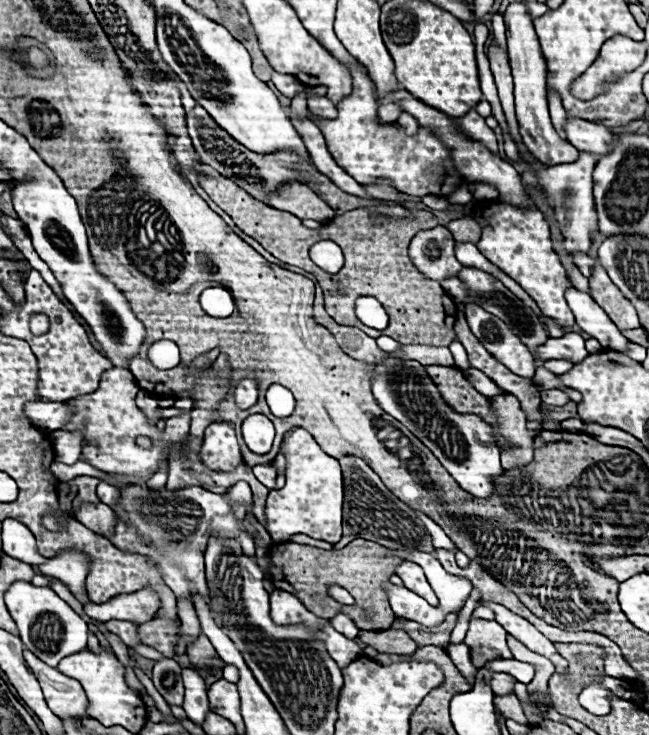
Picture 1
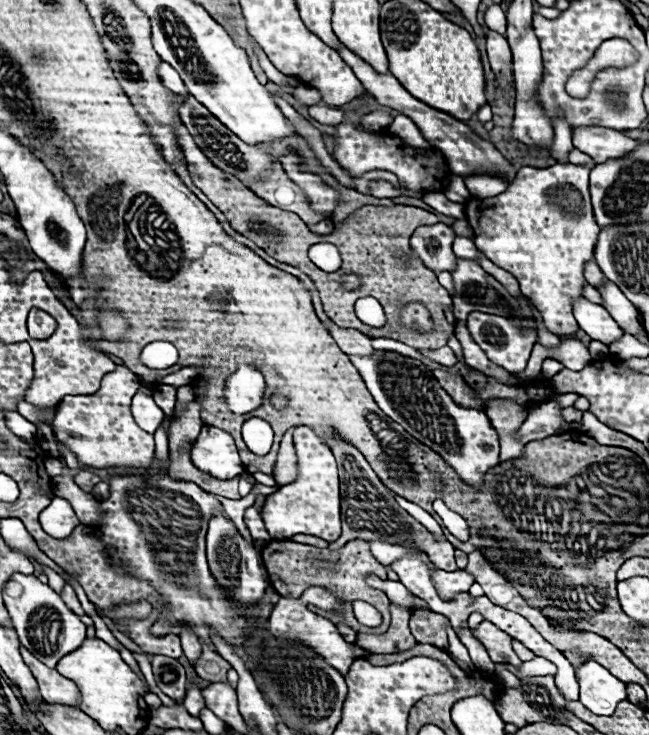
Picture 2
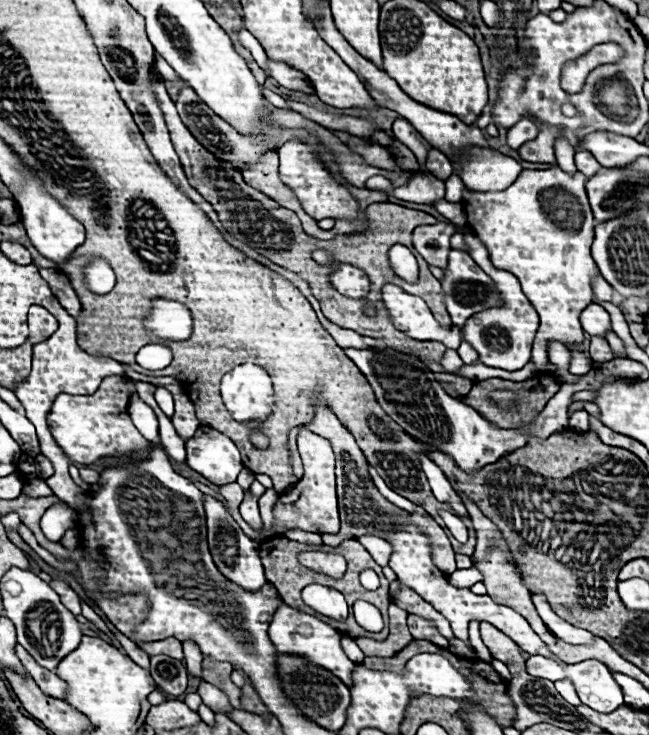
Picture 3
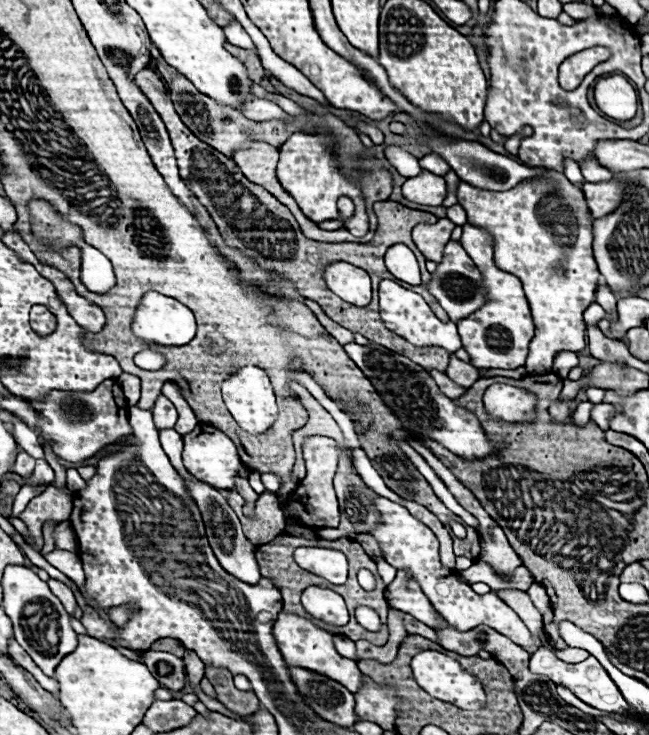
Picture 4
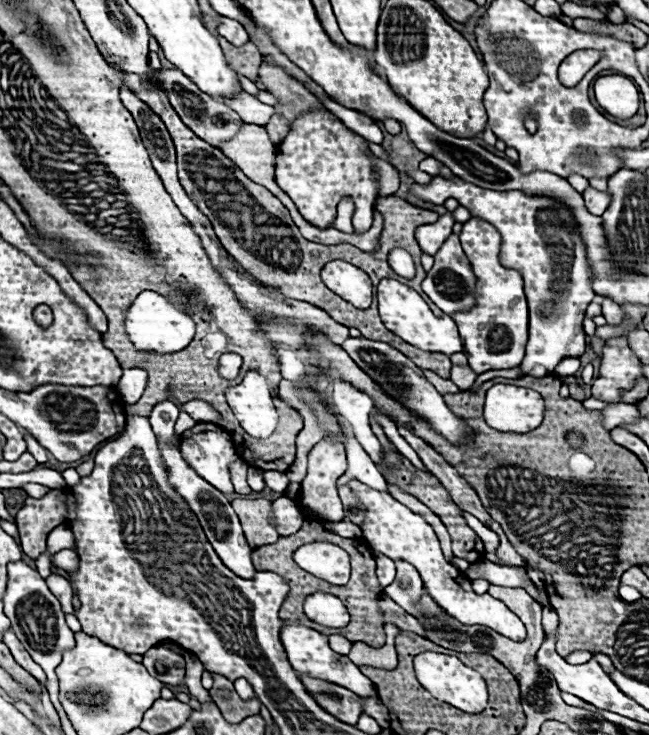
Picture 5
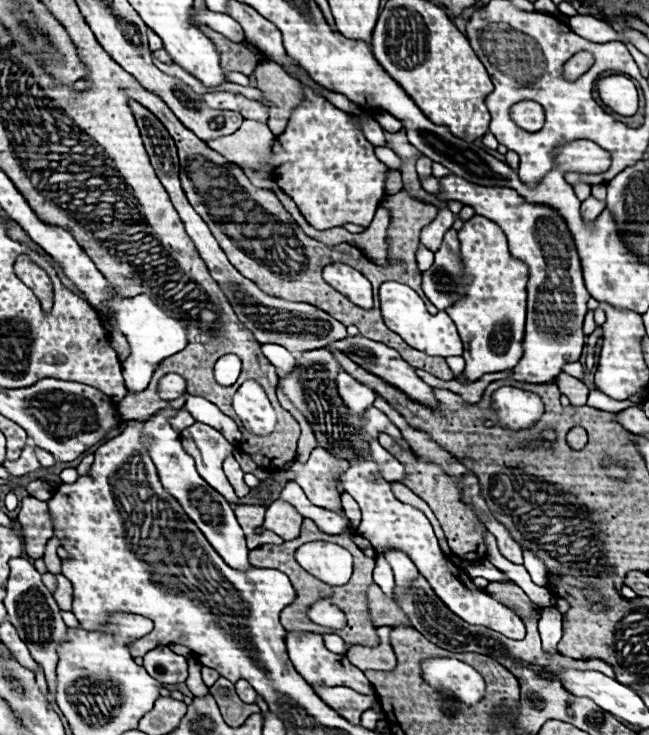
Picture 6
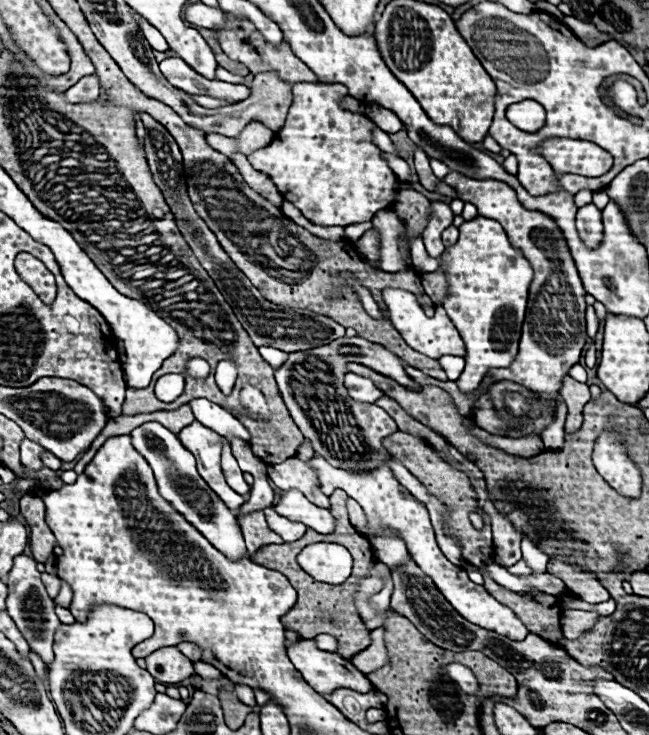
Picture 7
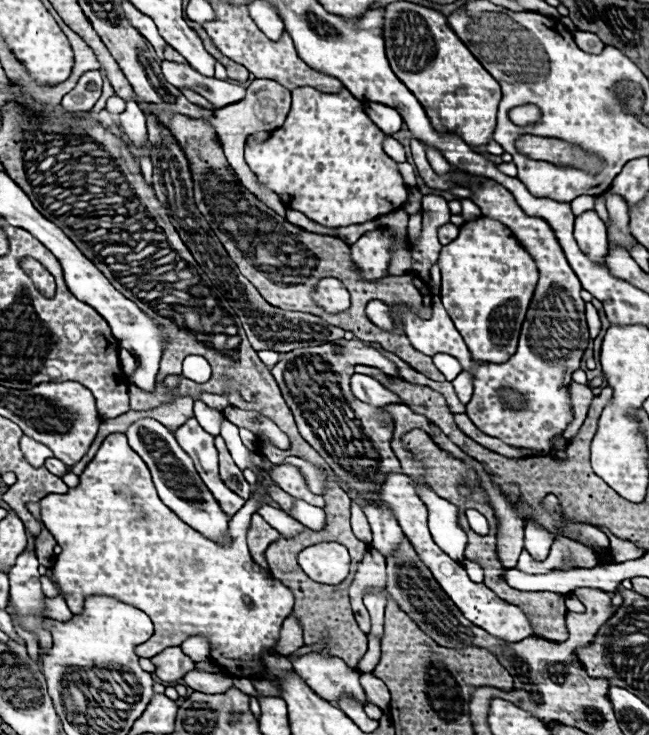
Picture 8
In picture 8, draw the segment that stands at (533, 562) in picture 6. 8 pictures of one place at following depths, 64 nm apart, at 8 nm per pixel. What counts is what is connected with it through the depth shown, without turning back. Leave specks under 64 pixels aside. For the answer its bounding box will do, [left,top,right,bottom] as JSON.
[524,520,554,560]

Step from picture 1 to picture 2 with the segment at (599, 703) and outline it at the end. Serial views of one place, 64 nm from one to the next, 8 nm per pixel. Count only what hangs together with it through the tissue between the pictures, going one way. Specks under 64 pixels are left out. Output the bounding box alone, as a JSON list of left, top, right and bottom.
[576,660,626,716]

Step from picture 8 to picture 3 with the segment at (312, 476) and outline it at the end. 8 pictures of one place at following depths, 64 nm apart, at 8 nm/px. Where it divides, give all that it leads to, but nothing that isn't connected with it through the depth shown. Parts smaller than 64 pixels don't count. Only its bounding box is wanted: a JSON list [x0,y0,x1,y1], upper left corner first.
[377,521,556,658]

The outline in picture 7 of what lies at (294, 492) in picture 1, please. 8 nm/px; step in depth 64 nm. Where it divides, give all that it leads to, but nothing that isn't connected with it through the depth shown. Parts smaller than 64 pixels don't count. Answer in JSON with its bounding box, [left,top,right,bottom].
[268,458,328,506]

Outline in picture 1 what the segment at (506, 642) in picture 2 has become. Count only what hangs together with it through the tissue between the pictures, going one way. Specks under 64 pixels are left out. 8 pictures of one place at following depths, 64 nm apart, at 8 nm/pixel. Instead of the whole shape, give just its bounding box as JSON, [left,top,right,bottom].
[465,617,514,658]

